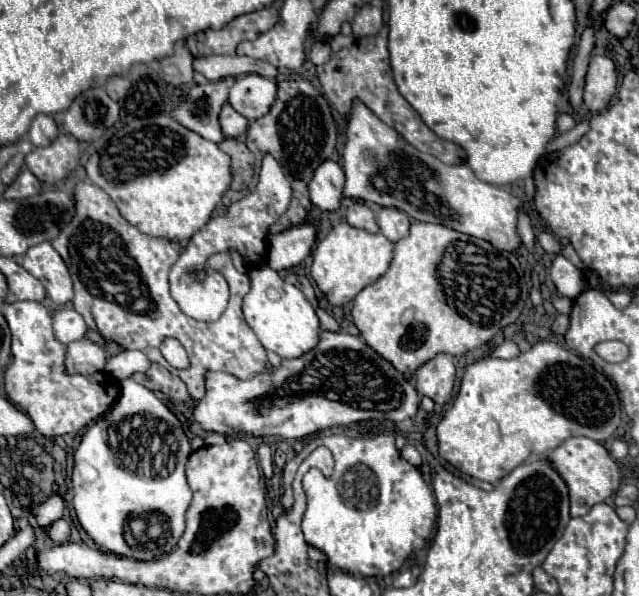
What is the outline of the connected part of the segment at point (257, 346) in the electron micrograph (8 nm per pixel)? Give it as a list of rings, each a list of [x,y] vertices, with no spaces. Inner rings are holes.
[[[76,182],[72,186],[72,196],[76,198],[74,218],[62,228],[60,236],[52,240],[52,246],[72,274],[74,308],[84,314],[84,320],[86,316],[92,316],[94,326],[106,340],[112,340],[126,350],[142,350],[152,362],[158,362],[176,374],[188,386],[192,398],[198,400],[204,396],[204,378],[208,370],[226,372],[240,380],[254,378],[266,370],[266,350],[242,316],[242,298],[250,290],[250,278],[234,268],[230,254],[214,254],[208,260],[208,266],[218,270],[230,286],[228,308],[216,322],[198,322],[180,312],[168,290],[168,272],[180,254],[178,244],[142,234],[120,216],[110,196],[90,182]],[[164,338],[176,338],[184,346],[190,368],[176,370],[166,364],[160,354]]]

